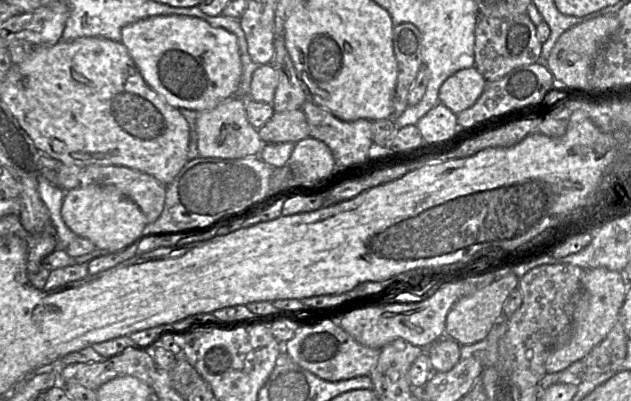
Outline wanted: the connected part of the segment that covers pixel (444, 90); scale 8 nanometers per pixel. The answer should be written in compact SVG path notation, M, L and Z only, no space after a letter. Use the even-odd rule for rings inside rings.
M475 67L449 76L439 90L439 101L455 114L470 108L481 96L486 80Z

